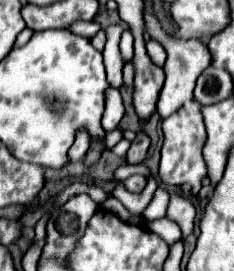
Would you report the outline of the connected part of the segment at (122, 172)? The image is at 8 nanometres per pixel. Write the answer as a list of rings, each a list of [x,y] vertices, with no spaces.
[[[144,164],[139,165],[122,165],[120,166],[114,173],[114,177],[116,180],[124,181],[128,177],[134,174],[141,174],[146,177],[148,180],[150,176],[149,169]]]

